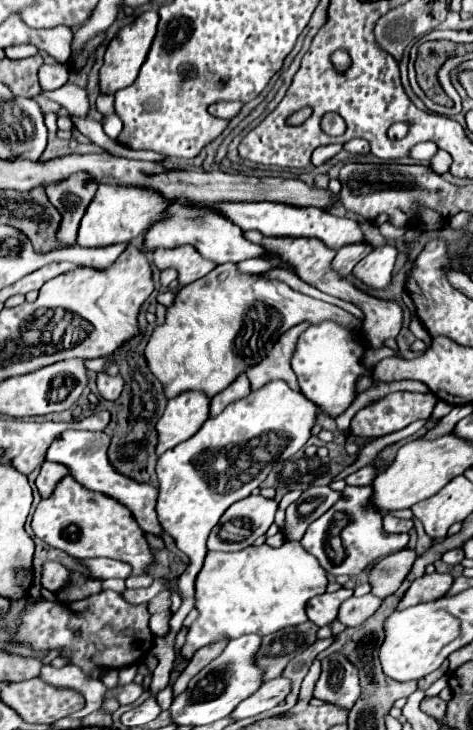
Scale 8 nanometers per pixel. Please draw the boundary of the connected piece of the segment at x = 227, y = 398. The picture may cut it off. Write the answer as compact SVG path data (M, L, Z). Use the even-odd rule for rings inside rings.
M239 374L235 378L235 382L229 384L229 388L225 388L223 392L219 392L215 398L211 398L211 414L209 416L217 416L219 412L223 412L223 408L227 404L231 404L233 400L239 400L239 398L245 398L249 394L249 380L245 374Z

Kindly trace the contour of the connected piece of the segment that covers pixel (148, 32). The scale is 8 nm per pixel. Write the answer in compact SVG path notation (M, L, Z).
M155 10L143 12L133 24L125 26L109 44L107 52L105 52L105 64L101 68L101 92L105 94L115 94L117 90L121 88L127 88L135 82L137 74L139 74L139 68L143 66L145 58L147 58L147 52L151 48L151 42L155 38L155 32L157 32L157 25L159 22L159 14Z

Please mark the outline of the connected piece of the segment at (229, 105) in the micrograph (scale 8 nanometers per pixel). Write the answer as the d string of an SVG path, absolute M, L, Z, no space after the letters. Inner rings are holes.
M215 102L209 106L209 112L217 118L227 118L231 120L233 116L239 114L239 110L243 108L243 102Z

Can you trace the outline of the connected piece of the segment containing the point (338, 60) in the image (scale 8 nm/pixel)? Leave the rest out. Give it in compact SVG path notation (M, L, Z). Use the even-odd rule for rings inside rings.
M345 50L333 52L333 54L331 54L331 62L333 62L333 68L335 68L337 72L345 72L345 70L351 66L351 58L349 58L349 54L347 54Z

